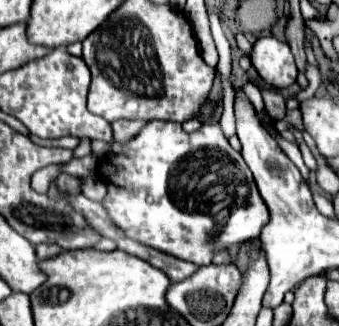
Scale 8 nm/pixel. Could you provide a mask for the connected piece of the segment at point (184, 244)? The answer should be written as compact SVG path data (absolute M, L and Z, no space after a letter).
M218 113L194 133L186 133L182 125L172 121L148 121L142 131L130 141L110 141L104 155L96 155L94 151L90 155L96 157L98 163L110 165L104 175L104 183L114 187L108 187L102 205L110 221L118 229L122 229L128 239L204 267L212 263L218 251L234 249L246 241L260 237L260 229L270 219L266 203L262 201L262 197L258 197L252 173L250 169L246 169L246 163L242 161L242 155L238 151L241 151L241 144L237 135L233 135L228 143L220 127Z

